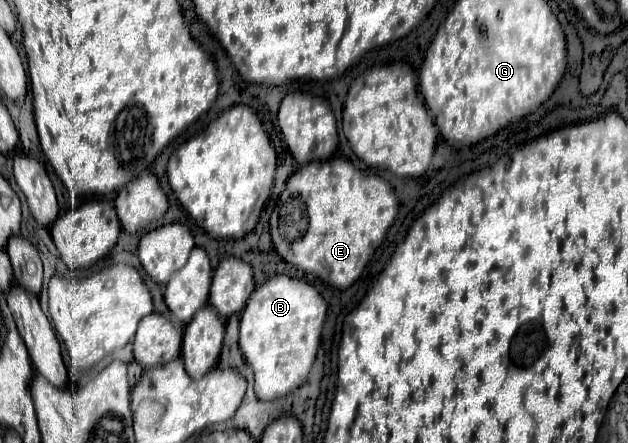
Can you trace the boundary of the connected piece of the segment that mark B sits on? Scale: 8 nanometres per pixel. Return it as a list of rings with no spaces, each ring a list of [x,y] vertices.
[[[286,275],[270,277],[258,287],[240,315],[240,349],[254,373],[254,391],[260,401],[286,397],[306,385],[322,341],[326,301],[308,283]]]

